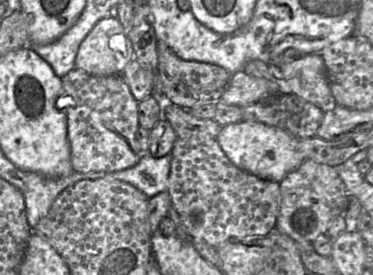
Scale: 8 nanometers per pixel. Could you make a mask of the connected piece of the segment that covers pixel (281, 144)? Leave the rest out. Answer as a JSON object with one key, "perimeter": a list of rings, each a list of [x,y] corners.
{"perimeter":[[[240,121],[222,127],[216,137],[228,159],[239,169],[260,179],[280,183],[289,173],[304,162],[298,151],[298,140],[286,131],[259,122]]]}

